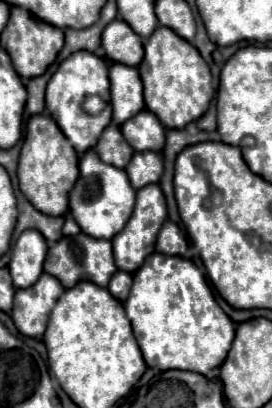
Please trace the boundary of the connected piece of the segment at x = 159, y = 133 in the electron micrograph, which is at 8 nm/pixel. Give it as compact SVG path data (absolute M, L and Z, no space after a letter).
M143 110L133 118L129 118L127 122L123 122L121 132L125 140L131 144L131 148L137 152L143 150L161 152L165 144L165 128L157 120L157 116L151 114L149 110Z

